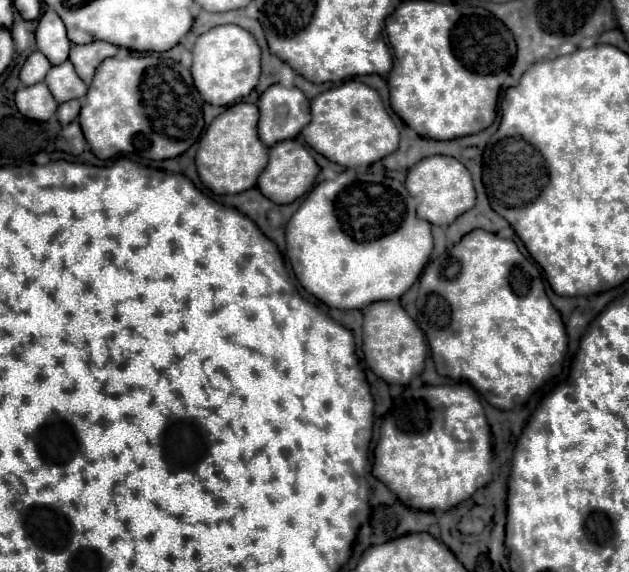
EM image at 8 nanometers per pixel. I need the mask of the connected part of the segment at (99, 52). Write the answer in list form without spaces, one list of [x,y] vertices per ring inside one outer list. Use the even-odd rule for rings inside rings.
[[[96,40],[96,42],[84,44],[84,46],[72,46],[70,62],[74,64],[80,78],[84,78],[84,82],[90,84],[96,68],[100,66],[100,62],[104,58],[110,58],[110,56],[116,56],[116,54],[118,54],[118,46],[104,42],[104,40]]]

